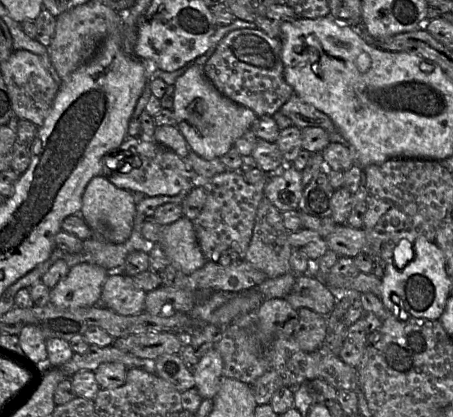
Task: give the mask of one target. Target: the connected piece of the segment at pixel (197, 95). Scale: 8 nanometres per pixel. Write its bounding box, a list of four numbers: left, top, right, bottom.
[172,19,258,159]

